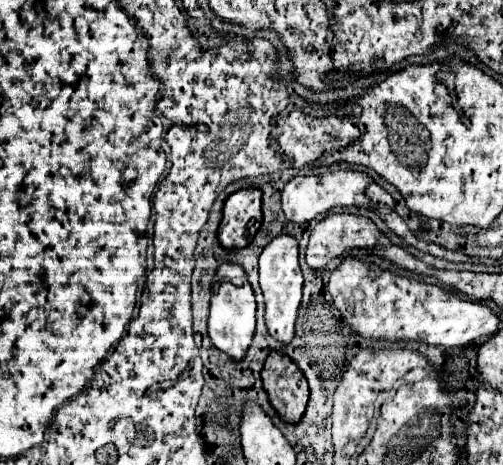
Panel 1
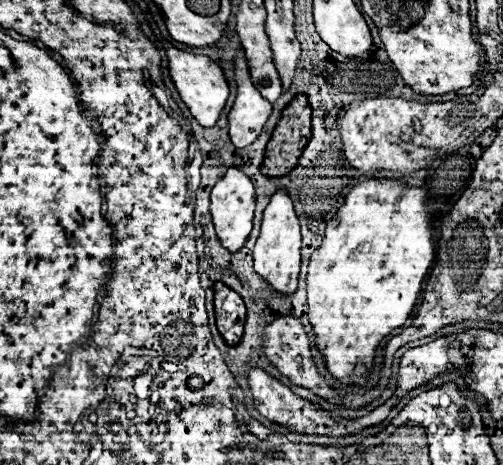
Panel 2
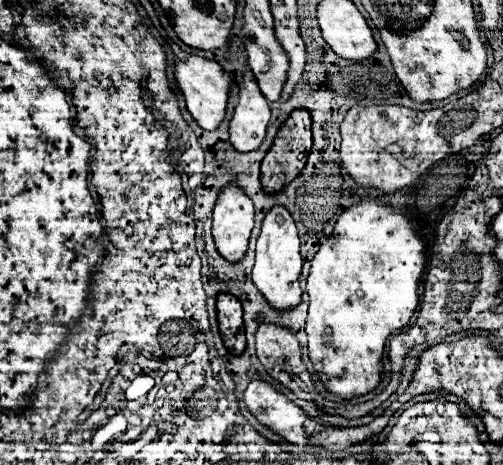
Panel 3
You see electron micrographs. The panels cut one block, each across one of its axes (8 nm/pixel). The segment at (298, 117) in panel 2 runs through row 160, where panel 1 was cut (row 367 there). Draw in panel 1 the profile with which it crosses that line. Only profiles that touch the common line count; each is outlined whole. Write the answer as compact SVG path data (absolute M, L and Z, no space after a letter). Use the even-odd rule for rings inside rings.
M270 352L260 372L264 390L282 422L298 424L308 404L308 382L300 368L282 352Z

